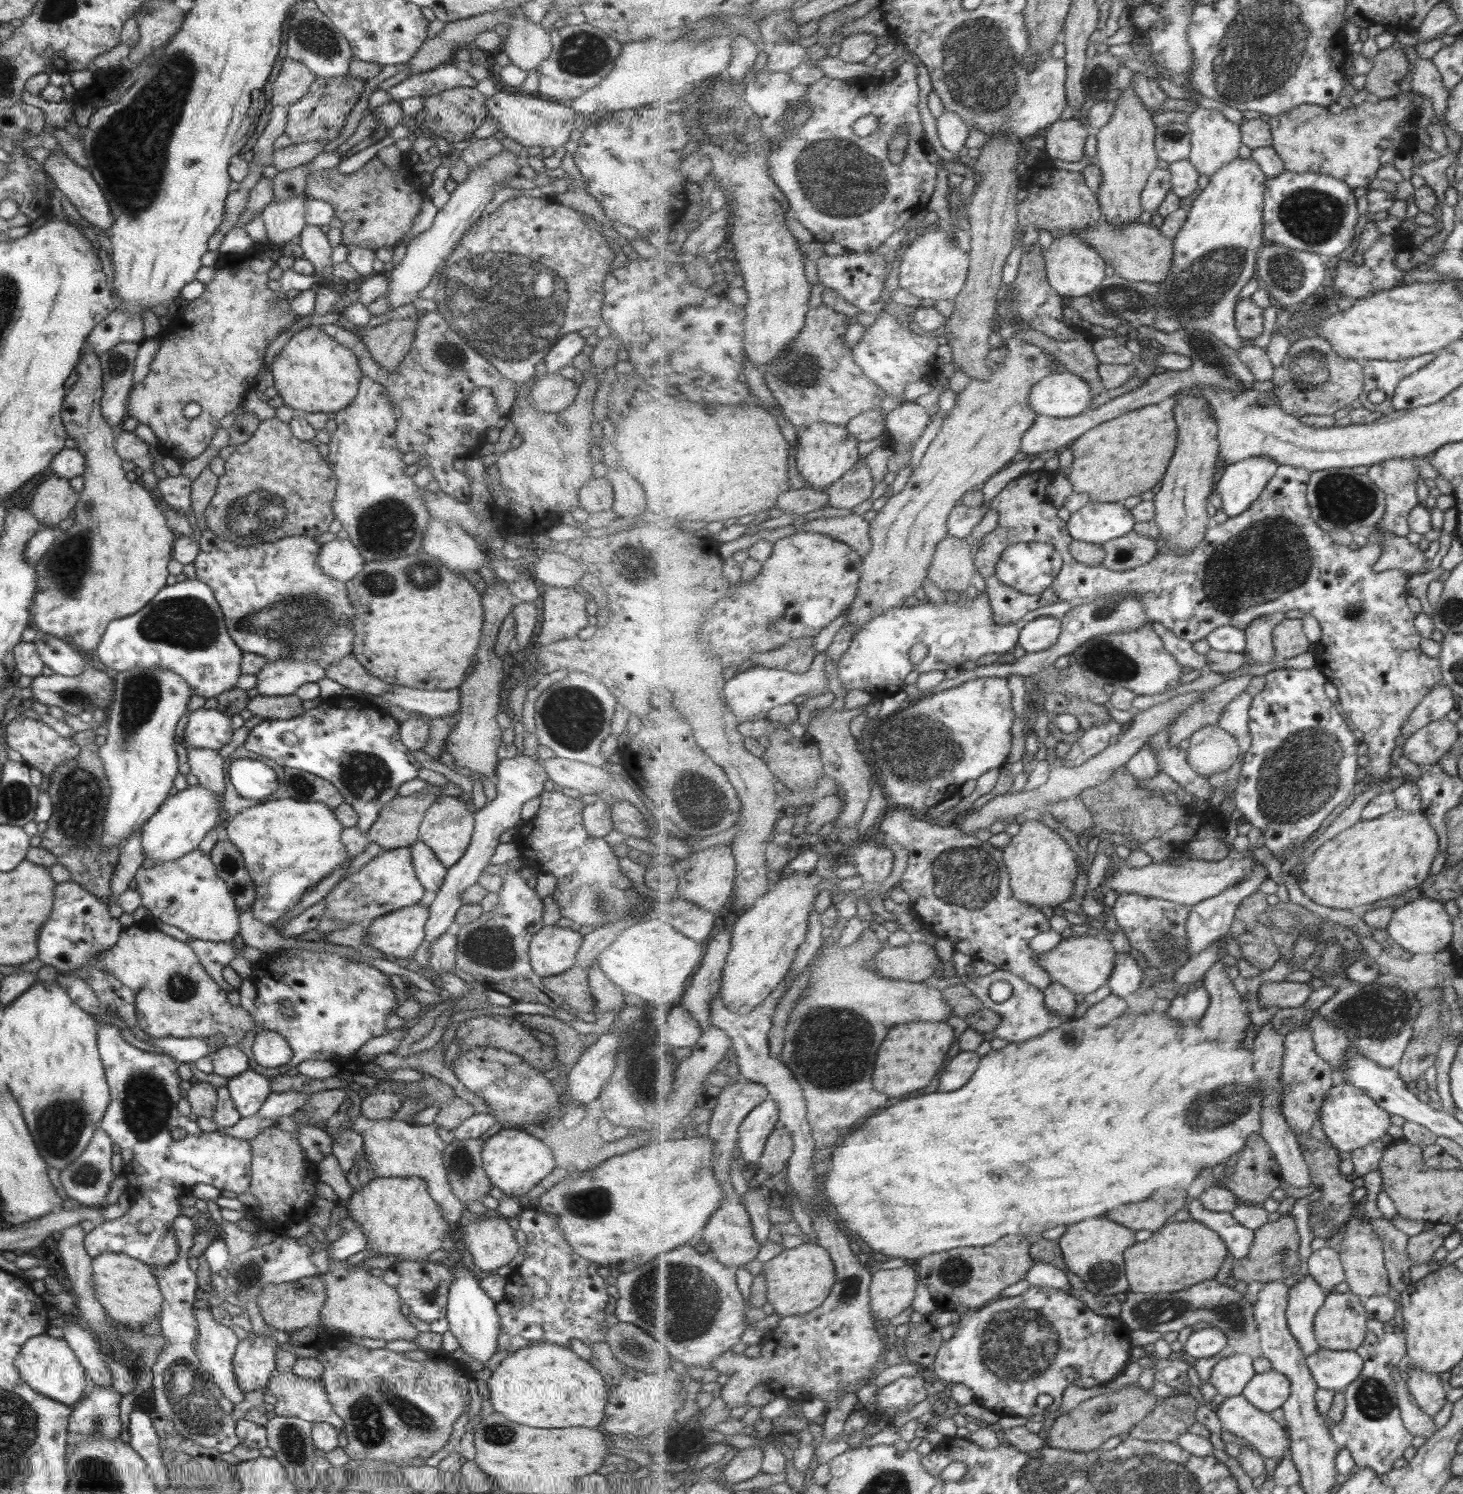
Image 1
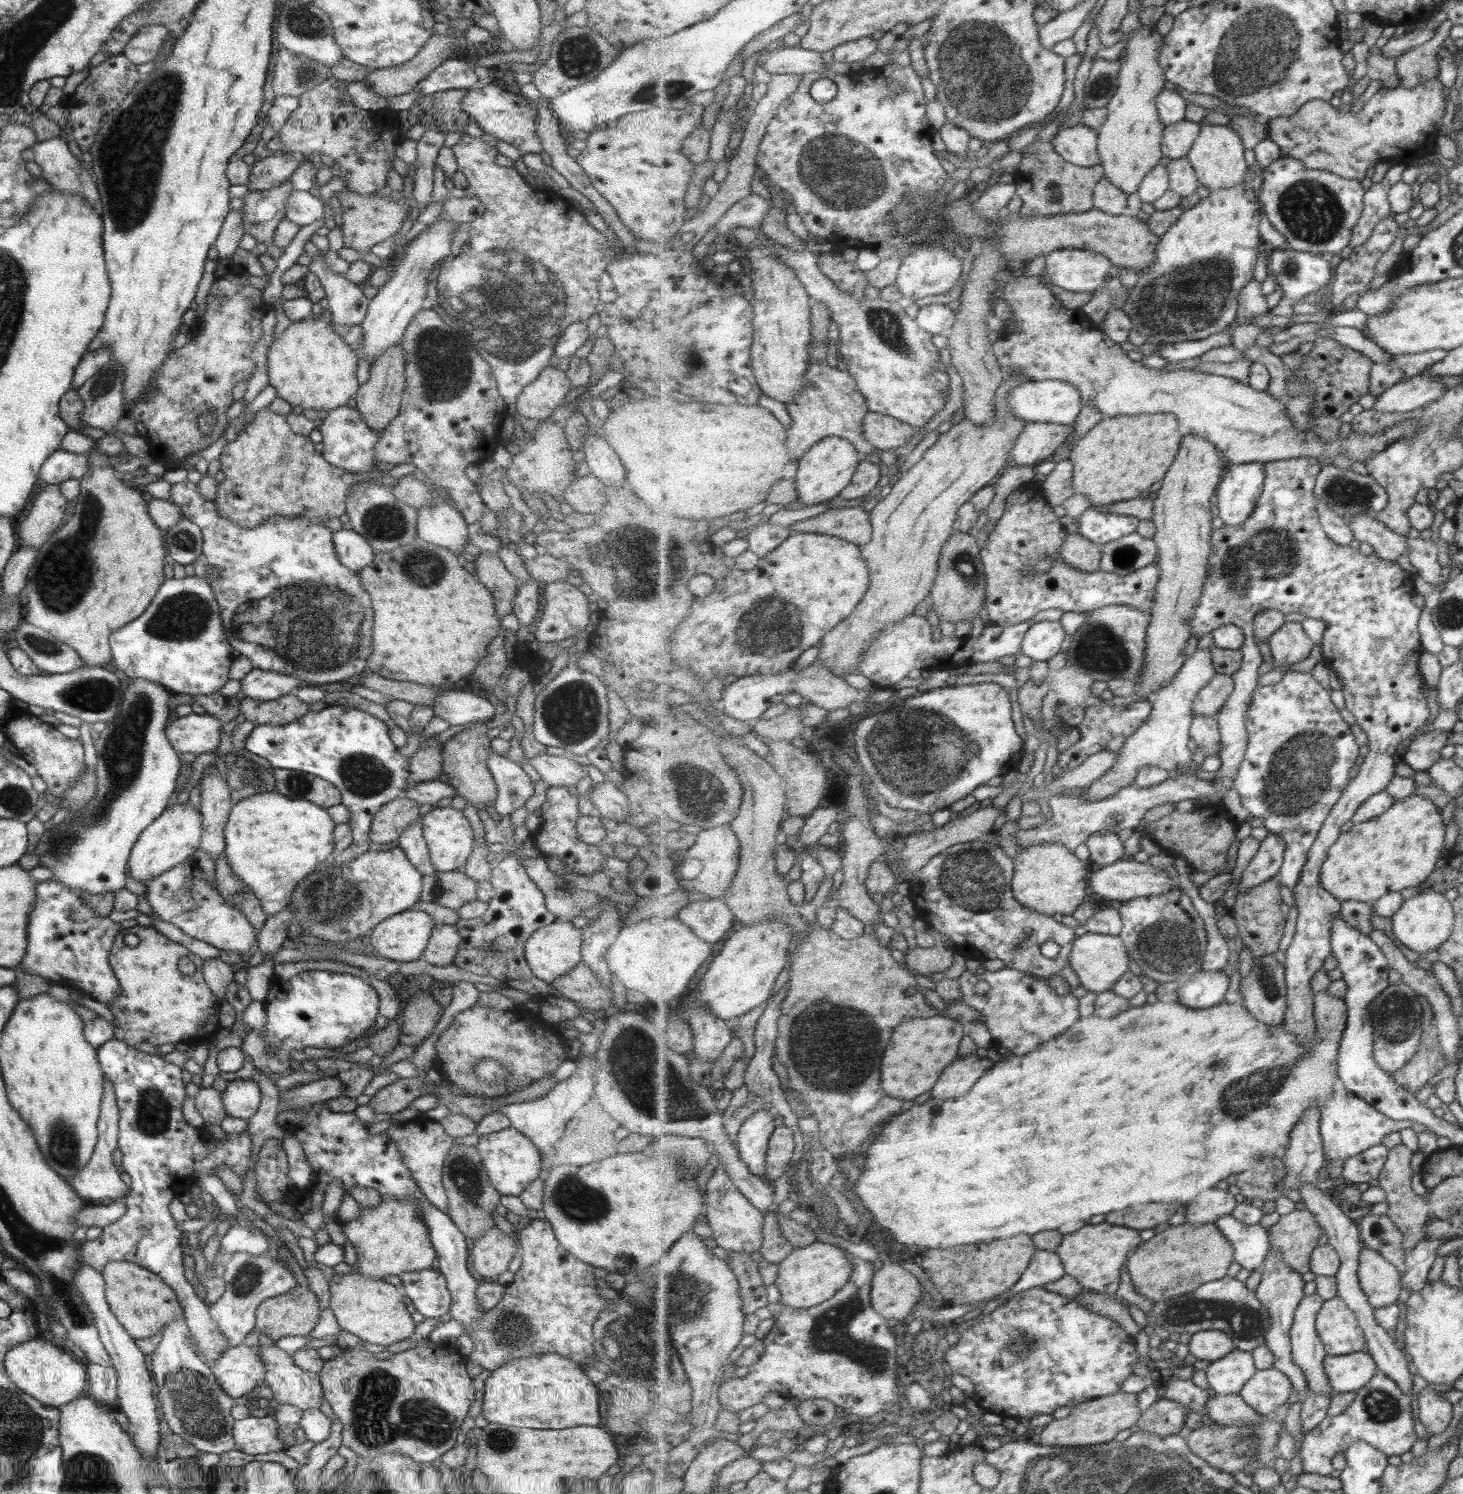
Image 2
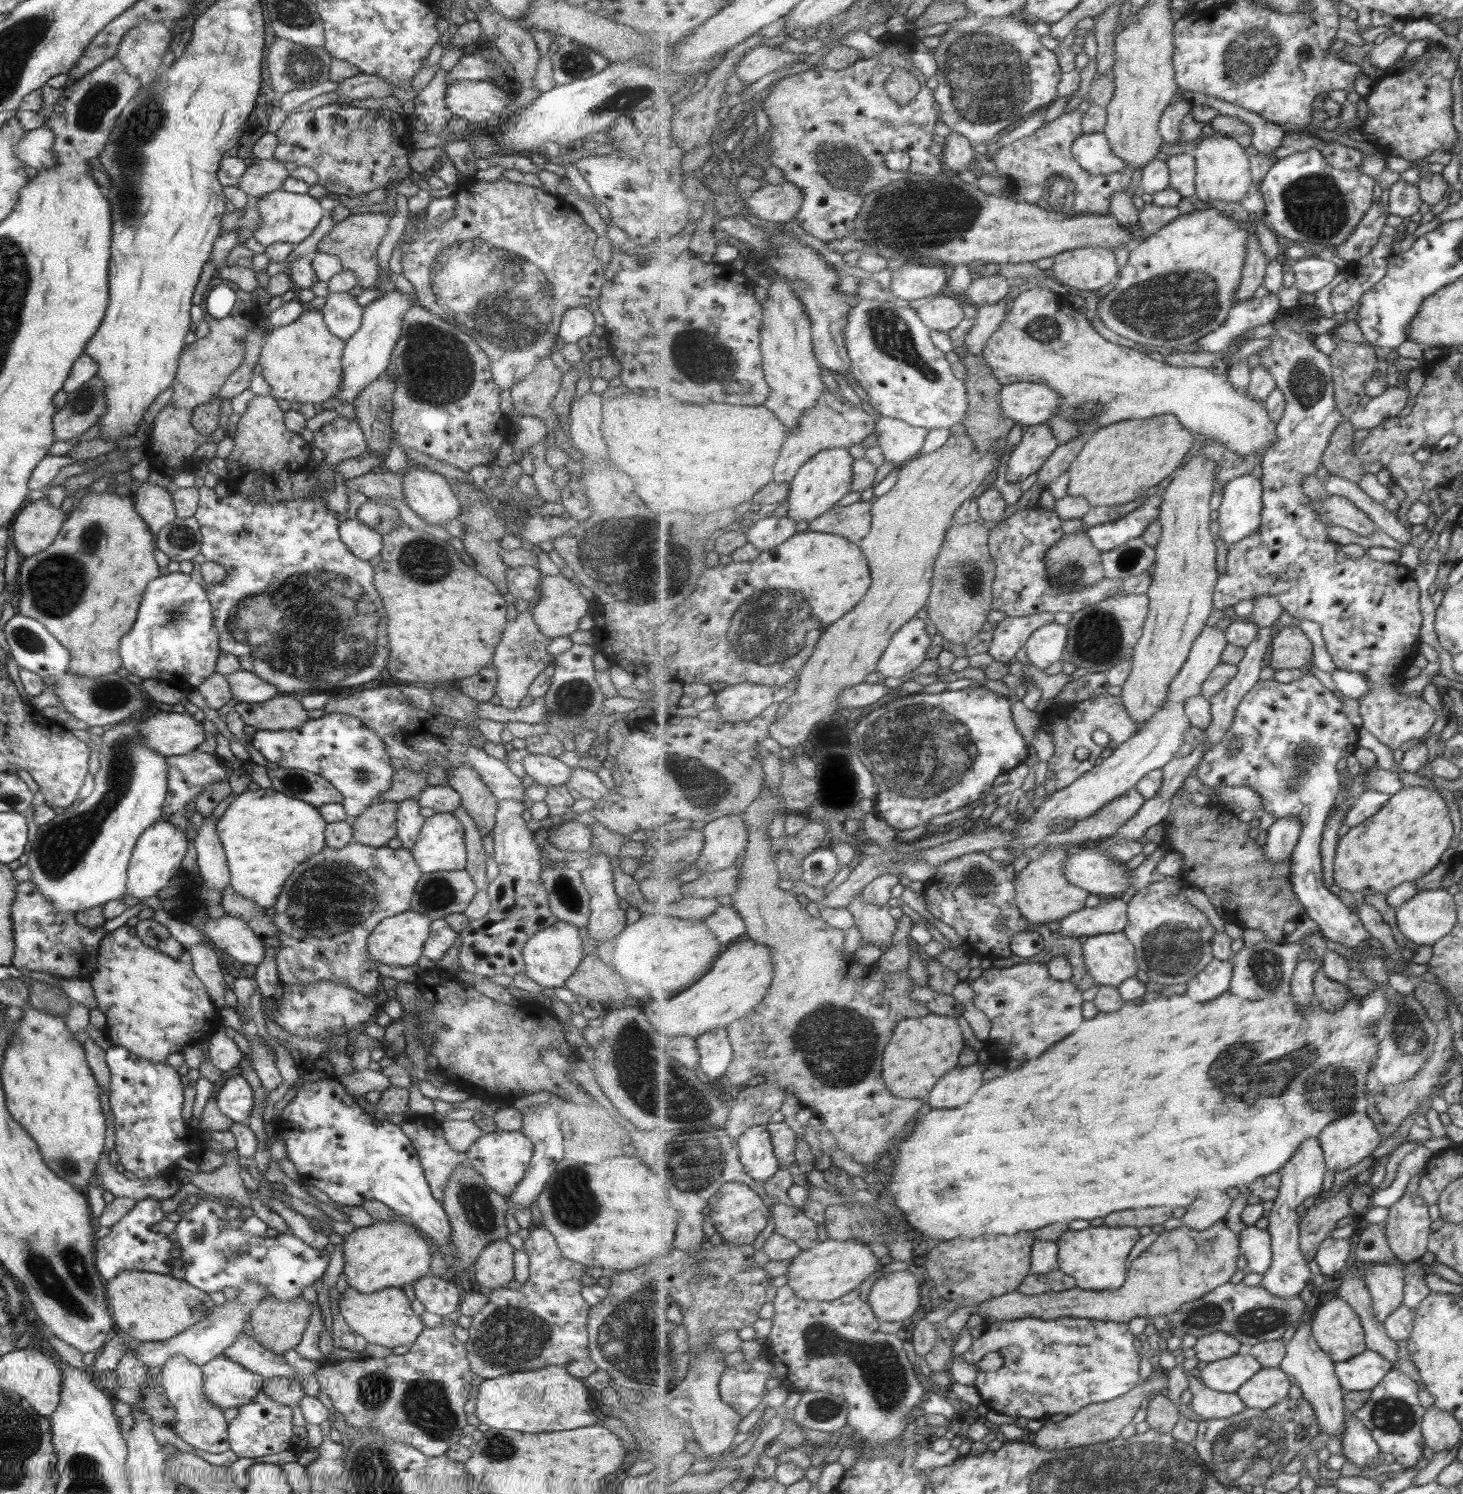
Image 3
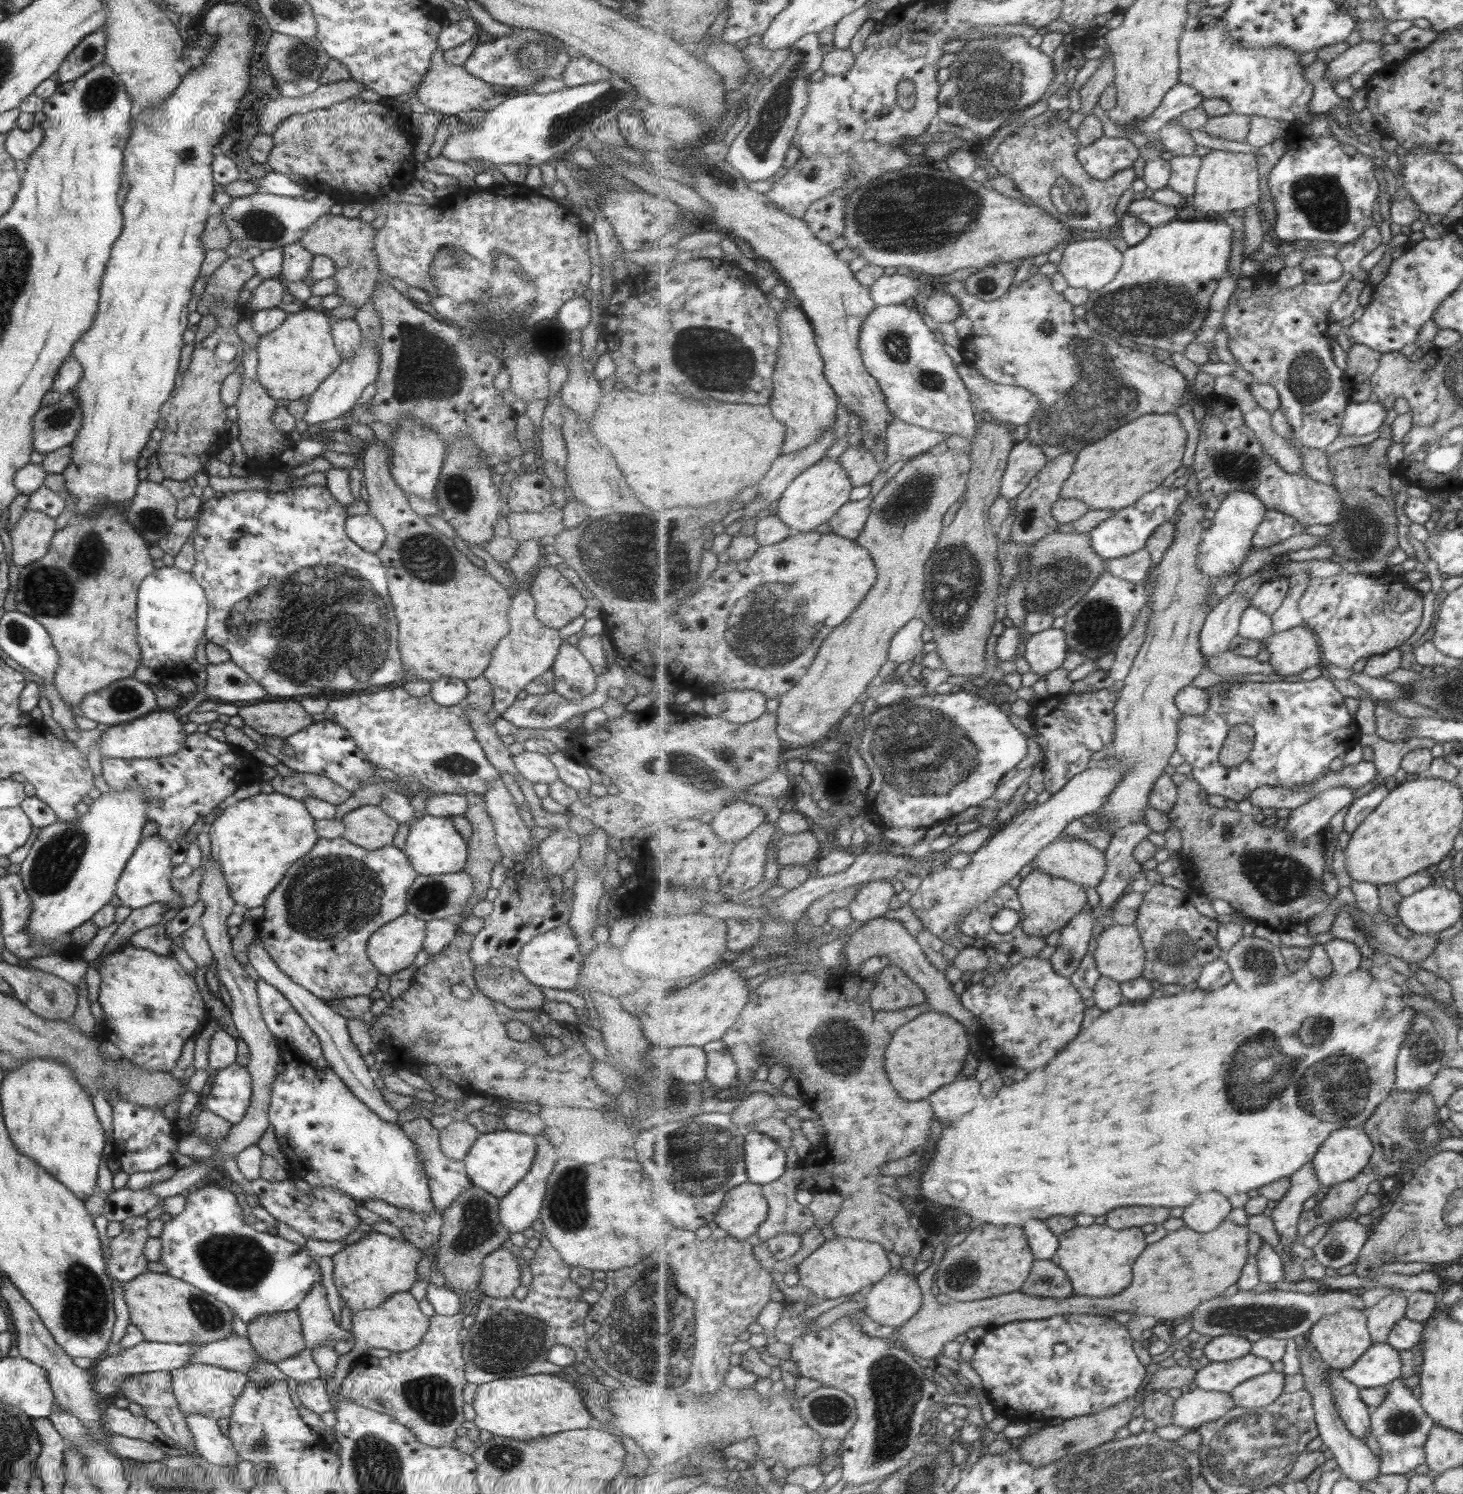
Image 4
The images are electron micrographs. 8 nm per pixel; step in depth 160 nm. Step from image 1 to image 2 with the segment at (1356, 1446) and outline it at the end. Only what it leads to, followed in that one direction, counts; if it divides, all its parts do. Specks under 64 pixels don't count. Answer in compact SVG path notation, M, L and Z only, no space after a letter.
M1378 1370L1378 1373L1375 1377L1372 1378L1371 1381L1369 1381L1362 1389L1359 1389L1357 1391L1357 1398L1349 1405L1349 1408L1343 1414L1338 1414L1337 1417L1327 1417L1317 1428L1314 1428L1311 1430L1311 1432L1308 1432L1304 1436L1304 1441L1301 1443L1300 1446L1300 1455L1301 1460L1303 1460L1303 1466L1304 1466L1304 1473L1307 1474L1319 1474L1320 1476L1330 1476L1331 1472L1333 1472L1334 1467L1332 1466L1333 1458L1336 1454L1344 1453L1354 1442L1357 1441L1365 1441L1369 1444L1372 1444L1375 1446L1375 1448L1378 1448L1379 1450L1383 1451L1387 1457L1390 1456L1399 1456L1401 1457L1401 1454L1405 1454L1405 1452L1409 1452L1411 1448L1413 1448L1413 1444L1415 1444L1415 1441L1418 1440L1417 1434L1415 1433L1415 1420L1413 1420L1413 1410L1411 1410L1411 1396L1413 1394L1405 1394L1402 1391L1402 1387L1398 1386L1398 1382L1395 1382L1395 1379L1391 1378L1390 1376L1387 1376L1382 1370Z

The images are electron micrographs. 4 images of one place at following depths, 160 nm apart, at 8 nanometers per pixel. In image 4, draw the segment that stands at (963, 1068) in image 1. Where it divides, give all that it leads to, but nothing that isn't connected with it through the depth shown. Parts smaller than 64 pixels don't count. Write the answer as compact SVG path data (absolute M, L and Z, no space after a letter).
M969 1078L957 1080L951 1086L943 1086L943 1090L937 1090L929 1100L935 1106L935 1114L939 1116L938 1122L947 1126L961 1120L963 1114L971 1112L979 1094L979 1082L975 1078Z

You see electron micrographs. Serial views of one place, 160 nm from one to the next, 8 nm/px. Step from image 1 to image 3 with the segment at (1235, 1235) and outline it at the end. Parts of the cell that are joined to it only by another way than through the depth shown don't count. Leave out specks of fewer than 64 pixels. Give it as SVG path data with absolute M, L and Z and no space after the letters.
M1253 1225L1248 1226L1240 1238L1242 1254L1248 1264L1246 1271L1264 1275L1274 1261L1271 1233Z

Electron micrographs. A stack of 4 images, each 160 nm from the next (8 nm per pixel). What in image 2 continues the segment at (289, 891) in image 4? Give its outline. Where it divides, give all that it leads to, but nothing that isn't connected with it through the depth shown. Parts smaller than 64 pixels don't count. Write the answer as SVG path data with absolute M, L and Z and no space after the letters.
M397 846L393 849L379 851L371 848L367 852L353 858L351 862L340 866L321 866L329 868L319 874L319 880L315 876L303 878L301 884L294 888L290 904L294 922L299 924L302 933L311 934L321 940L331 940L343 944L361 936L379 924L384 918L407 911L413 907L420 897L422 889L422 874L407 860L405 853Z

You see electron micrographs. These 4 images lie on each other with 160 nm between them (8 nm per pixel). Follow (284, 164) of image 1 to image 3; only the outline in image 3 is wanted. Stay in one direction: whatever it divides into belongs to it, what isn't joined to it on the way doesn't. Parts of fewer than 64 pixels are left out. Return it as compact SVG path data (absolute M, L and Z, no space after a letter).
M272 159L257 160L256 163L247 165L237 187L249 199L254 199L281 189L283 181L287 177L288 172L284 168L284 164L279 164Z

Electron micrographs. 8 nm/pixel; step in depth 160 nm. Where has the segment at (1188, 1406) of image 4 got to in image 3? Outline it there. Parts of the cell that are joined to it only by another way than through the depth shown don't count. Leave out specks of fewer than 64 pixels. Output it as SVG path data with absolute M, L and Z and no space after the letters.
M1181 1368L1187 1378L1192 1399L1190 1408L1204 1419L1226 1419L1248 1409L1237 1393L1219 1392L1207 1386L1201 1379Z

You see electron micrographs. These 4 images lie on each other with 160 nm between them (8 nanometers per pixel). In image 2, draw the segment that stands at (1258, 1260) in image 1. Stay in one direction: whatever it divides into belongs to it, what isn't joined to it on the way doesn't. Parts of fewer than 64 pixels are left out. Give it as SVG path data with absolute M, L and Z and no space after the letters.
M1306 1208L1282 1215L1281 1220L1267 1228L1272 1238L1272 1248L1284 1252L1283 1259L1301 1274L1312 1272L1311 1260L1314 1249L1319 1244L1319 1236L1324 1234L1318 1218Z

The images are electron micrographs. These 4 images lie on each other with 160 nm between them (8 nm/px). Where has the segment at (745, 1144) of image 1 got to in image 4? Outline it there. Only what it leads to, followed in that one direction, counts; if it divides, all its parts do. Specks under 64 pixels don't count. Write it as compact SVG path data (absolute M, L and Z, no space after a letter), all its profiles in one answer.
M761 1132L746 1134L745 1158L749 1182L760 1185L778 1181L785 1173L785 1149Z

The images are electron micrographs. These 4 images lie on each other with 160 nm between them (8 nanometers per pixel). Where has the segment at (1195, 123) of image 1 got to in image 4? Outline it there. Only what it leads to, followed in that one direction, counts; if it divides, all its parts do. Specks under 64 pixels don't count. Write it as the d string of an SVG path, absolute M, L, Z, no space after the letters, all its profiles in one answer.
M1211 150L1202 158L1202 168L1196 182L1196 191L1193 196L1194 204L1192 210L1199 210L1203 214L1209 212L1218 214L1221 212L1235 212L1247 209L1254 204L1260 204L1262 200L1261 179L1259 175L1259 156L1253 154L1241 154L1241 152L1230 152L1227 150Z

